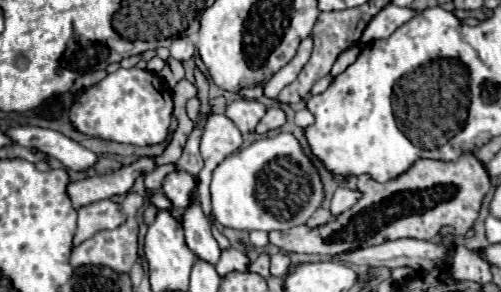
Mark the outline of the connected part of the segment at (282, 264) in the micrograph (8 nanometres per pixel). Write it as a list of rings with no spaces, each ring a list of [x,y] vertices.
[[[275,254],[271,256],[271,276],[285,276],[289,266],[289,258],[283,254]]]

